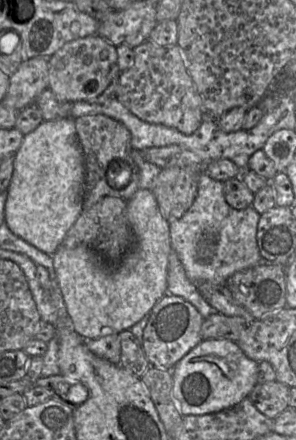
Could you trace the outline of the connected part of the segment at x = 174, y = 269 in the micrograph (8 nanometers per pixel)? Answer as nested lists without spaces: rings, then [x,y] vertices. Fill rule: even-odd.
[[[173,249],[169,254],[167,283],[167,294],[184,298],[194,305],[204,318],[217,312],[202,296],[197,285],[187,277],[184,266]]]

